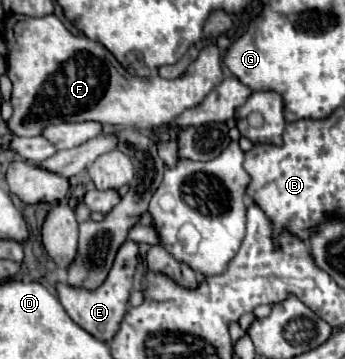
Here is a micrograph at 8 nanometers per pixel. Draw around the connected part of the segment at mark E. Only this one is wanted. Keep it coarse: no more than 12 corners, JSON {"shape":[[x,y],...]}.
{"shape":[[126,241],[98,289],[56,283],[70,319],[110,341],[126,313],[138,243]]}

